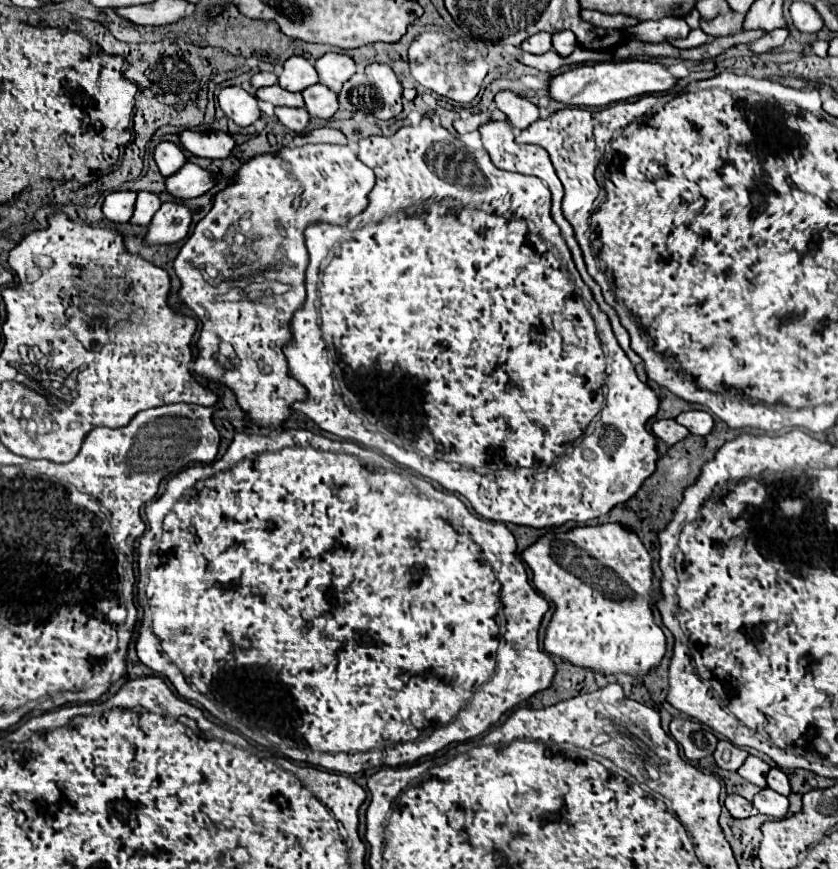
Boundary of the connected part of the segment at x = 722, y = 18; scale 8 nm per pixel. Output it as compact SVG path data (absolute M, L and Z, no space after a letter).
M726 13L726 15L718 15L712 21L700 21L700 27L712 37L722 37L722 35L730 35L732 31L738 31L742 21L744 21L744 15Z

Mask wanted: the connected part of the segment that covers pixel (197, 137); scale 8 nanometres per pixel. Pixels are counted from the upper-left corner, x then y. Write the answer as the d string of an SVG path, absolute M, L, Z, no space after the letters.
M184 129L178 133L180 143L186 151L190 151L196 157L208 157L208 159L224 159L230 155L234 147L234 139L228 133L222 131L192 131Z

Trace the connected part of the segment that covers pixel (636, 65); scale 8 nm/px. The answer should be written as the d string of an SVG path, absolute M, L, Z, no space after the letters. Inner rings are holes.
M606 61L606 63L594 63L594 65L580 65L566 73L560 73L550 79L548 93L550 99L572 105L572 107L606 107L610 103L626 101L632 97L648 95L648 93L662 93L672 89L676 79L656 61Z

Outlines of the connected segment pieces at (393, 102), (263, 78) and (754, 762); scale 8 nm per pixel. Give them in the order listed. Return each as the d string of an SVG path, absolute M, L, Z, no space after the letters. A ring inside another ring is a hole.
M372 63L354 73L338 93L346 111L368 111L378 119L392 119L402 111L402 85L388 65Z
M258 71L252 75L252 87L254 89L260 89L260 87L270 87L270 85L276 85L278 83L278 77L274 73L264 73L264 71Z
M750 755L750 757L744 761L744 765L738 769L738 773L740 773L746 781L750 781L750 783L754 783L754 785L758 785L758 787L766 787L768 769L770 769L770 765L768 765L764 759L758 759L758 757L752 757L752 755Z

